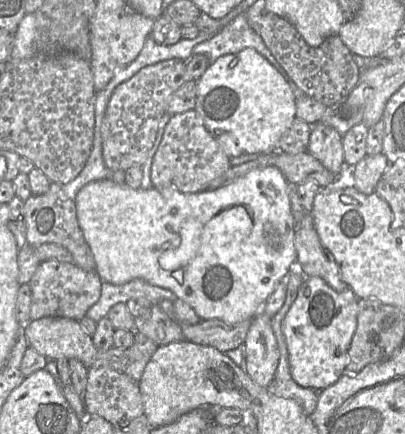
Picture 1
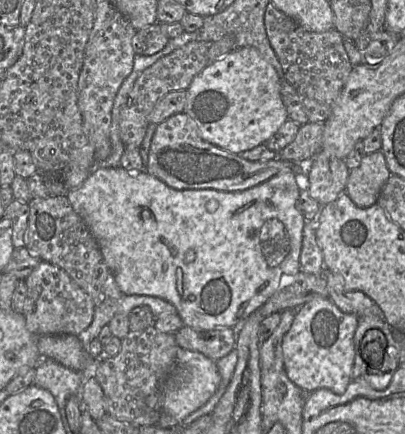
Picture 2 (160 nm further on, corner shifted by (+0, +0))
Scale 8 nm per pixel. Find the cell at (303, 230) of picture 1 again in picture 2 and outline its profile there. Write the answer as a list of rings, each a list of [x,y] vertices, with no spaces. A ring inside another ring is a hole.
[[[323,269],[321,275],[326,280],[329,299],[342,312],[353,314],[358,318],[366,315],[383,315],[379,306],[362,291],[346,289],[340,276],[327,269]]]

